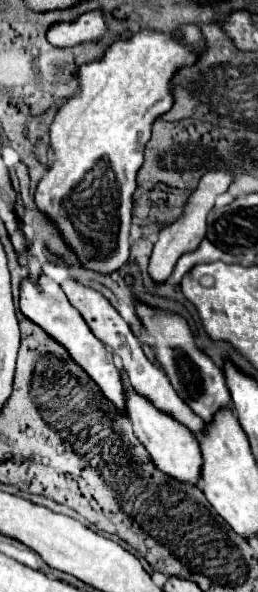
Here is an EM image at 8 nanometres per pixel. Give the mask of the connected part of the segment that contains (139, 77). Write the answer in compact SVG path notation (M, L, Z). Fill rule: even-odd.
M196 26L182 28L182 34L196 50L182 48L182 44L178 44L172 36L156 32L138 32L124 42L114 42L102 60L84 64L80 68L80 92L60 108L50 126L50 146L56 160L40 180L34 200L36 206L58 224L66 242L74 248L80 262L90 270L104 274L114 272L130 256L132 194L136 190L136 174L142 166L144 146L150 140L152 122L172 106L172 72L178 70L178 66L192 64L196 60L196 52L204 46Z

